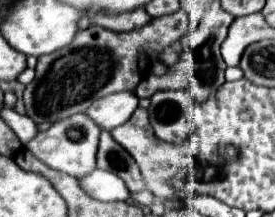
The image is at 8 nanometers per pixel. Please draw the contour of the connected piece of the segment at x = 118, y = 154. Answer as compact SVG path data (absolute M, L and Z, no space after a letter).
M101 132L101 142L97 150L97 166L101 170L109 170L117 174L131 192L139 192L145 188L141 172L137 170L137 164L133 162L131 154L123 150L121 144L117 144L109 132Z

